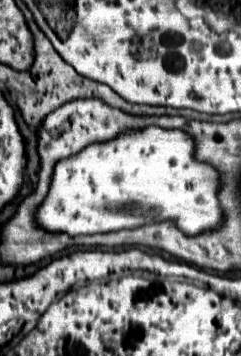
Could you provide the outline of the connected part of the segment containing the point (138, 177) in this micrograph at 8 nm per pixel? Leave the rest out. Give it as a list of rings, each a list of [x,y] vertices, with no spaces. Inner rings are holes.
[[[150,126],[142,132],[126,132],[112,142],[86,146],[76,156],[70,156],[56,164],[50,192],[36,212],[36,220],[50,232],[66,232],[70,236],[112,232],[124,228],[138,228],[150,222],[174,220],[176,226],[194,236],[208,228],[218,228],[222,210],[218,206],[218,174],[208,164],[200,164],[192,158],[194,142],[180,130],[162,130]]]

